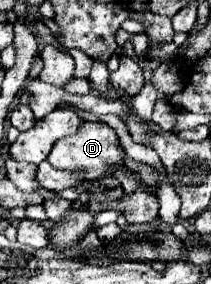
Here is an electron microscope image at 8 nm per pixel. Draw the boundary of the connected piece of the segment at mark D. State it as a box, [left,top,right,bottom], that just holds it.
[48,121,126,181]

